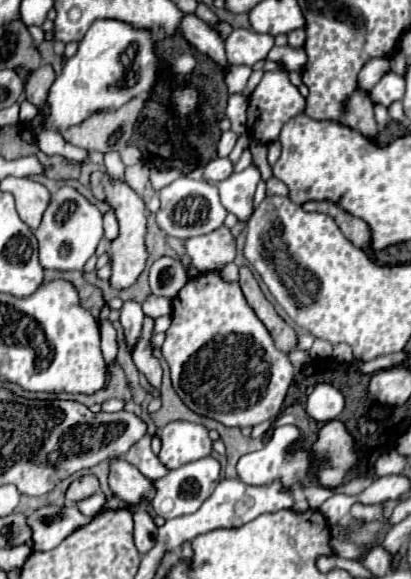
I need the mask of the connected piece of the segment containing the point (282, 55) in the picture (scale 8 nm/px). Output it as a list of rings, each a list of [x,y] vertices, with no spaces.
[[[273,46],[267,60],[277,62],[287,72],[301,72],[307,62],[305,48],[293,48],[293,46]]]

